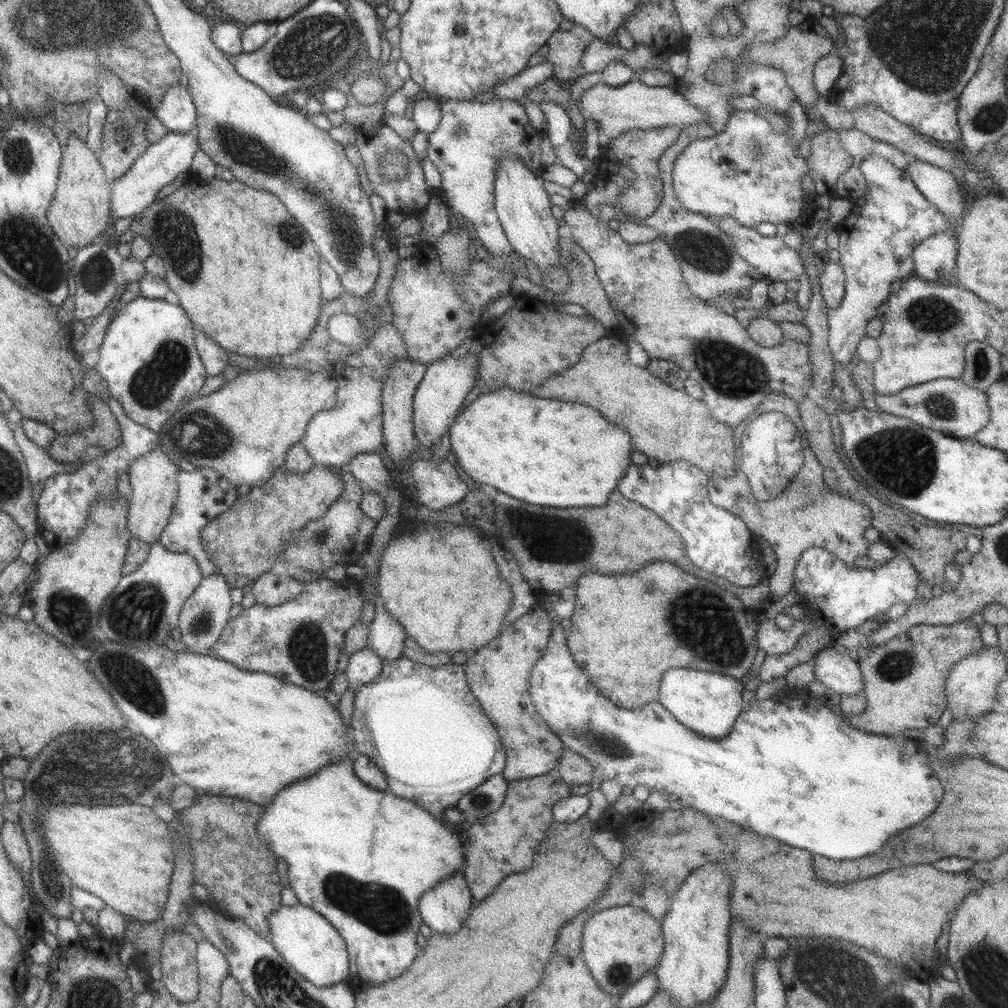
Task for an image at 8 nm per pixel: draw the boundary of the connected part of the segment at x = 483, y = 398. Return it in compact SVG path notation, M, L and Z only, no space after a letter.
M508 387L478 395L455 417L448 435L450 450L469 478L539 506L603 506L631 463L632 444L628 432L619 424L613 426L605 422L599 411L577 402L535 398Z

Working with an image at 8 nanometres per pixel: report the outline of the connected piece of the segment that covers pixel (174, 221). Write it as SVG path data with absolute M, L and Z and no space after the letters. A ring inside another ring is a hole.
M190 172L189 178L183 188L177 188L173 193L153 201L148 207L137 215L129 226L133 235L141 235L152 246L152 254L160 256L165 267L165 280L168 287L178 298L178 305L185 311L193 327L203 333L205 337L213 340L226 353L233 353L243 357L271 358L291 355L297 351L304 340L311 335L311 331L319 319L322 307L322 296L320 289L319 262L317 252L309 240L309 236L303 232L301 225L287 212L281 201L270 192L255 190L250 186L239 182L237 179L225 181L213 177L204 180L196 173Z

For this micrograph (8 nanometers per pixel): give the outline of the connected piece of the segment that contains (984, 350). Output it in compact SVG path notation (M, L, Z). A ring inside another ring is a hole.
M972 341L964 347L963 355L966 364L959 379L965 385L984 392L1001 376L1001 355L990 345Z

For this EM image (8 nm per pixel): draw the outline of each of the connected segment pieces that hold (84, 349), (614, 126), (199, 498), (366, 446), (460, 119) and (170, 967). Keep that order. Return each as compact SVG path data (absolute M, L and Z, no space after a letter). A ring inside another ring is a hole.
M109 303L90 326L84 327L81 339L74 339L74 352L83 359L85 365L89 367L95 366L95 362L99 359L99 349L101 349L102 340L105 337L107 326L111 322L112 304Z
M634 79L615 86L598 82L583 91L578 104L581 117L585 122L587 120L595 122L599 138L602 141L617 138L631 129L647 130L665 126L683 129L687 125L699 125L701 121L705 121L704 112L689 104L676 85L669 87L647 86Z
M199 467L192 472L180 470L176 482L178 497L169 515L168 523L160 532L157 540L171 552L184 552L192 556L196 560L202 576L205 577L213 573L216 568L203 550L200 532L212 518L225 512L239 493L235 486L211 468Z
M337 313L327 322L327 335L335 342L356 350L346 359L349 376L337 380L336 403L329 410L316 412L307 423L301 442L307 456L321 466L346 468L359 453L375 453L382 445L381 389L391 359L407 359L405 344L391 323L373 327L373 336L365 338L362 320L353 314Z
M509 99L491 100L479 103L475 100L457 101L440 100L441 122L433 132L428 134L426 158L429 159L440 174L439 195L442 203L449 209L451 214L460 214L461 218L469 220L473 225L475 237L479 244L494 258L507 257L512 248L506 239L501 223L498 221L494 209L494 182L496 168L499 161L508 154L514 154L522 160L525 168L531 171L540 171L543 167L539 161L539 139L542 132L537 132L529 124L525 110L518 101ZM463 129L463 133L455 135L455 130Z
M172 931L163 937L160 951L160 981L177 1003L197 998L198 967L196 942L184 931Z

